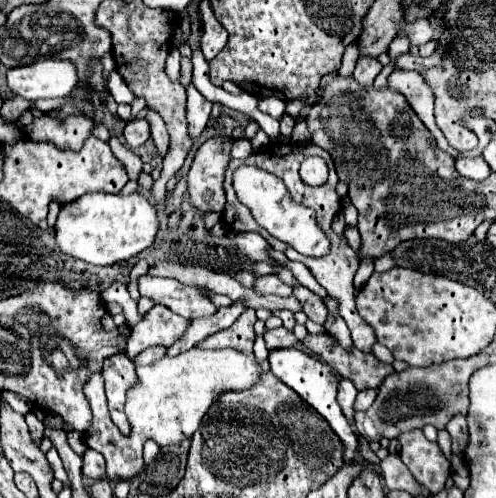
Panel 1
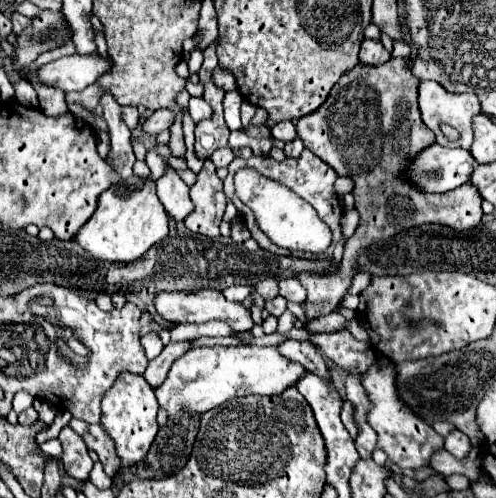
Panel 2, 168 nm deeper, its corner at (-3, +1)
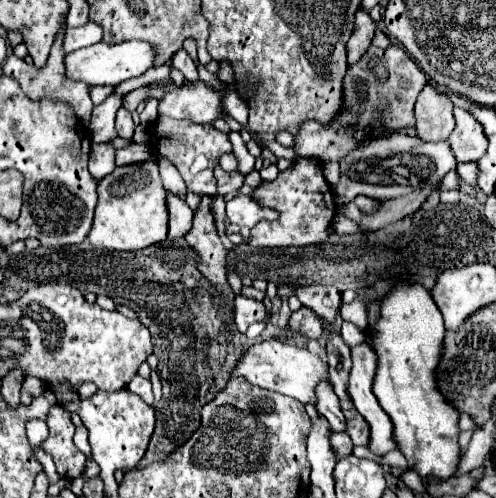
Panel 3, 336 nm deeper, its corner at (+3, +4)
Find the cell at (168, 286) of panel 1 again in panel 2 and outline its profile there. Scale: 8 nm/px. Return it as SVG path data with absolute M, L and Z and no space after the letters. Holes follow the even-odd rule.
M200 289L194 295L184 293L160 293L156 297L156 311L176 323L204 323L212 319L226 321L234 331L250 331L254 321L250 309L242 303L230 303L220 291Z

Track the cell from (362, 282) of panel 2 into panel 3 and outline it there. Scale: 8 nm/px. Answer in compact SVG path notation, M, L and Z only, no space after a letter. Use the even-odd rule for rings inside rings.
M328 380L320 382L316 386L316 410L330 422L334 432L342 432L344 430L344 414L338 406L338 396L332 390L332 384Z

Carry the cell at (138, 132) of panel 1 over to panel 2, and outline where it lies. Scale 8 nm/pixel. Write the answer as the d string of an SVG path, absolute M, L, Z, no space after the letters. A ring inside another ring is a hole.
M158 109L152 113L150 119L142 123L142 127L148 135L158 135L160 131L168 129L174 123L174 119L176 119L176 113L172 109Z

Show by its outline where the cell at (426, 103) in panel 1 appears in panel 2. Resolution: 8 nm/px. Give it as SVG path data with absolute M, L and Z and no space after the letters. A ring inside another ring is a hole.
M422 81L418 93L420 93L418 101L420 101L420 111L422 111L422 121L424 121L424 125L426 125L430 131L434 131L436 143L440 143L440 145L444 145L444 147L470 149L470 143L472 143L472 139L474 139L470 119L480 113L480 101L478 101L478 97L474 97L474 93L462 93L462 95L450 93L450 91L446 91L444 87L440 87L440 83L436 83L436 81ZM442 121L446 121L450 127L454 127L454 129L460 133L460 137L458 137L456 141L448 141L448 139L442 135L442 131L440 131L440 123L442 123Z

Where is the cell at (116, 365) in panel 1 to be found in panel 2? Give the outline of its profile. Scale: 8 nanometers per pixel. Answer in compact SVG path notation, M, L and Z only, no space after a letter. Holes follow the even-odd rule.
M120 375L118 383L106 391L102 399L102 417L100 425L108 433L108 437L114 441L116 455L120 459L120 469L130 467L138 463L150 449L156 433L158 433L158 423L156 423L156 411L158 411L158 401L154 395L154 389L142 379L142 375Z

